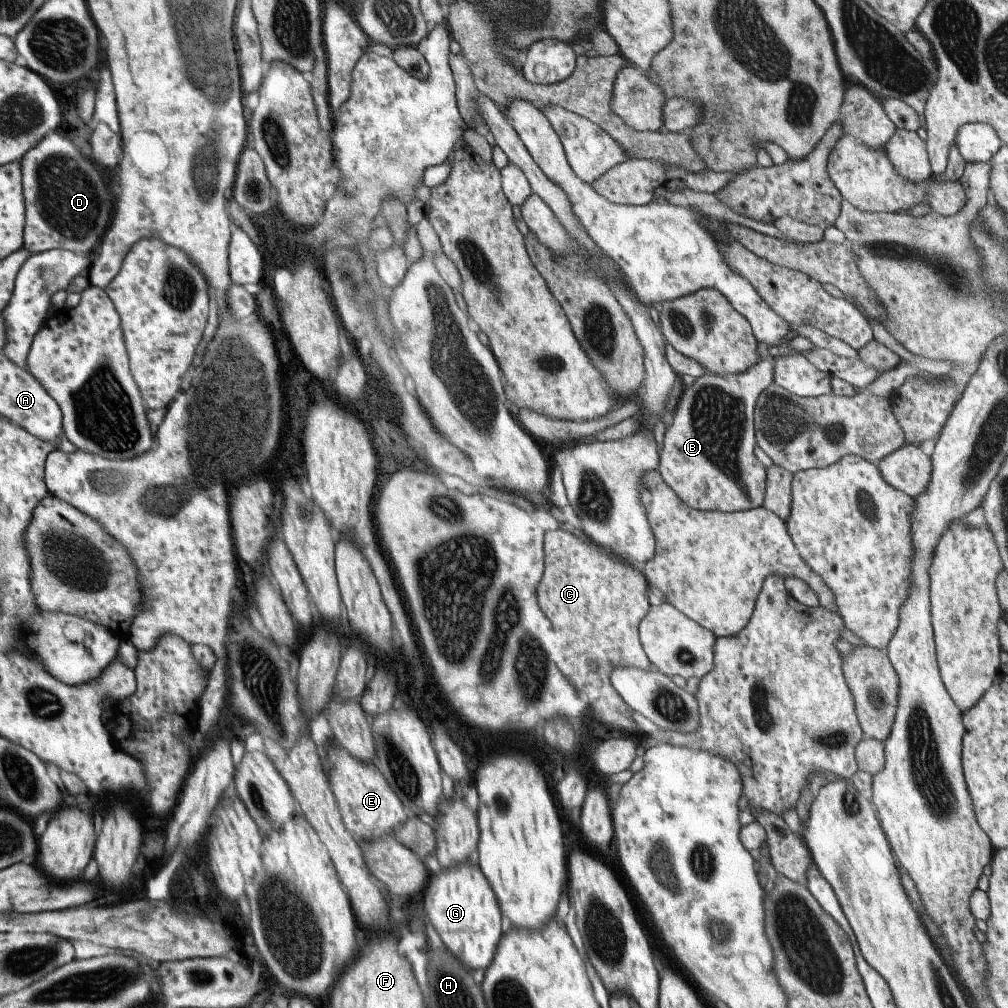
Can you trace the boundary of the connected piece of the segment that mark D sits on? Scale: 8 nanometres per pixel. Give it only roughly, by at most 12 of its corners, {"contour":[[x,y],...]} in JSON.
{"contour":[[51,132],[23,158],[24,248],[94,254],[113,200]]}

